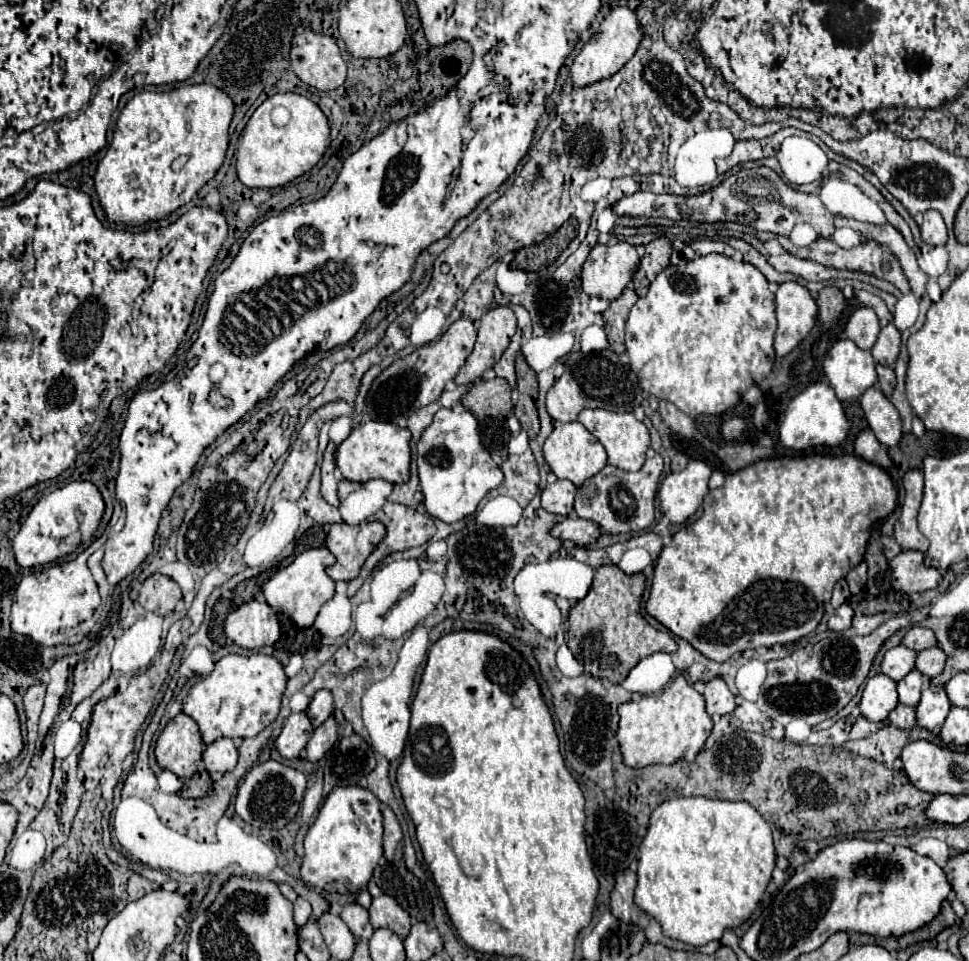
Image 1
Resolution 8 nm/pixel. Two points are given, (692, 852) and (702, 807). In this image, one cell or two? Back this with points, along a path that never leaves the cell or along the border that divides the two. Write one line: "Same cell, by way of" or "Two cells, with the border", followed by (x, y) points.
Same cell, by way of (694, 830)

